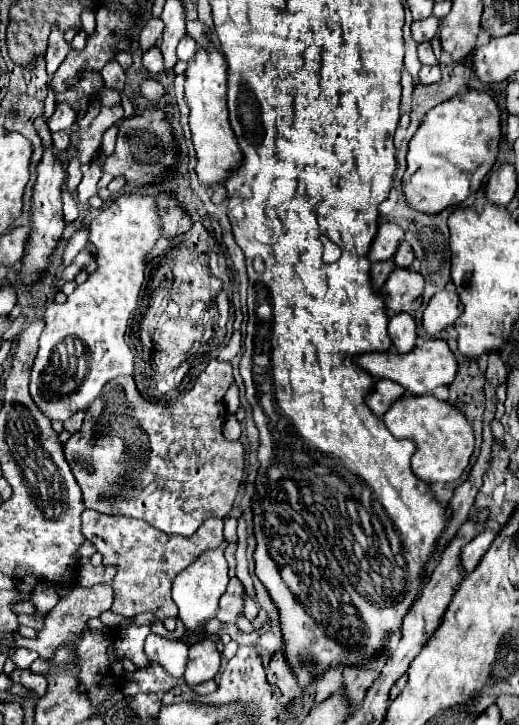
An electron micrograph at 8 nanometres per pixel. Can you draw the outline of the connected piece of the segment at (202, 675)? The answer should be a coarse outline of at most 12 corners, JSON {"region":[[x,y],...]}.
{"region":[[214,640],[190,646],[184,672],[188,686],[212,680],[220,668]]}

